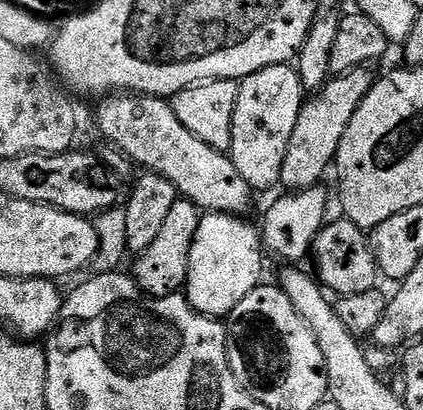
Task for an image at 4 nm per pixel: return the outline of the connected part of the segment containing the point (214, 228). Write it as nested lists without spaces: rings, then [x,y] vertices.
[[[203,212],[198,218],[196,235],[192,239],[192,251],[188,251],[188,275],[184,286],[186,302],[205,317],[225,319],[236,307],[240,307],[243,299],[258,288],[262,277],[262,257],[264,246],[257,228],[249,229],[245,220],[239,219],[233,213]]]

